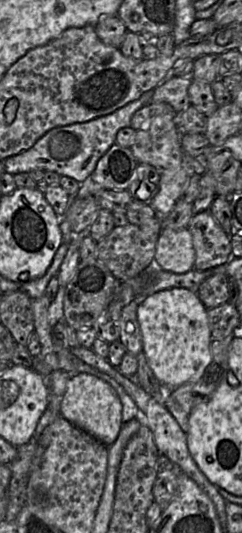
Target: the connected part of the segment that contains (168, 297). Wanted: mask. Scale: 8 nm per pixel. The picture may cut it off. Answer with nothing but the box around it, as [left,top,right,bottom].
[137,288,211,388]

